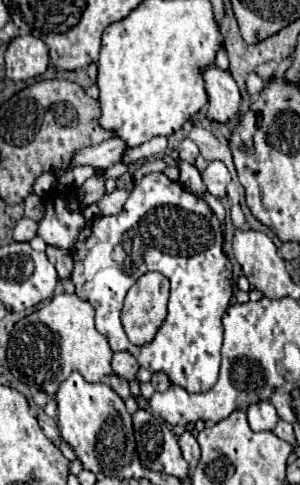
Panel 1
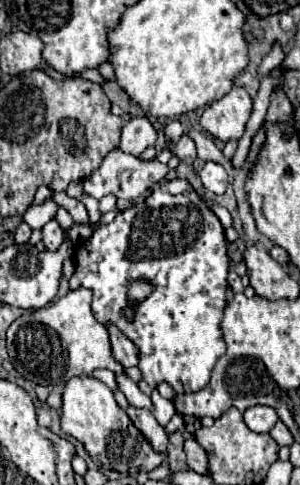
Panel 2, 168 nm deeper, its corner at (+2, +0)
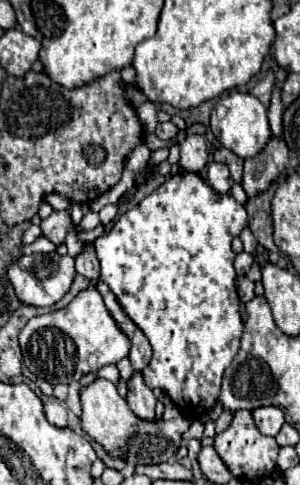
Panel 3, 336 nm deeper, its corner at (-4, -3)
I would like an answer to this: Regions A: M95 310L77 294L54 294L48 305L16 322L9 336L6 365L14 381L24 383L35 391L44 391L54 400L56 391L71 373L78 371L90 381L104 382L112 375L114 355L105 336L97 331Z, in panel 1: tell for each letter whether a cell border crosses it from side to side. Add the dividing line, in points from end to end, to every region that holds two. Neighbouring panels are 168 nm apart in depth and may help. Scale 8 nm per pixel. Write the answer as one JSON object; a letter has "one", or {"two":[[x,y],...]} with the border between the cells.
{"A":"one"}

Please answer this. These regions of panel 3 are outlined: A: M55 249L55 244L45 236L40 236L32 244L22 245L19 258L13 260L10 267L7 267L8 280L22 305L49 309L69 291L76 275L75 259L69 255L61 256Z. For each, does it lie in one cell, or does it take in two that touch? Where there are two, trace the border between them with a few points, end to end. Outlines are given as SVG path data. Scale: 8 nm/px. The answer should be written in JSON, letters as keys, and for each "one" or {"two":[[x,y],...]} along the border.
{"A":{"two":[[54,251],[32,252],[20,255]]}}

